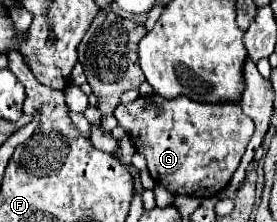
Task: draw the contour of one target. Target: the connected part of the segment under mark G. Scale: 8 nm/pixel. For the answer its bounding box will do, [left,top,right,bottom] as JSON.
[115,94,253,198]

